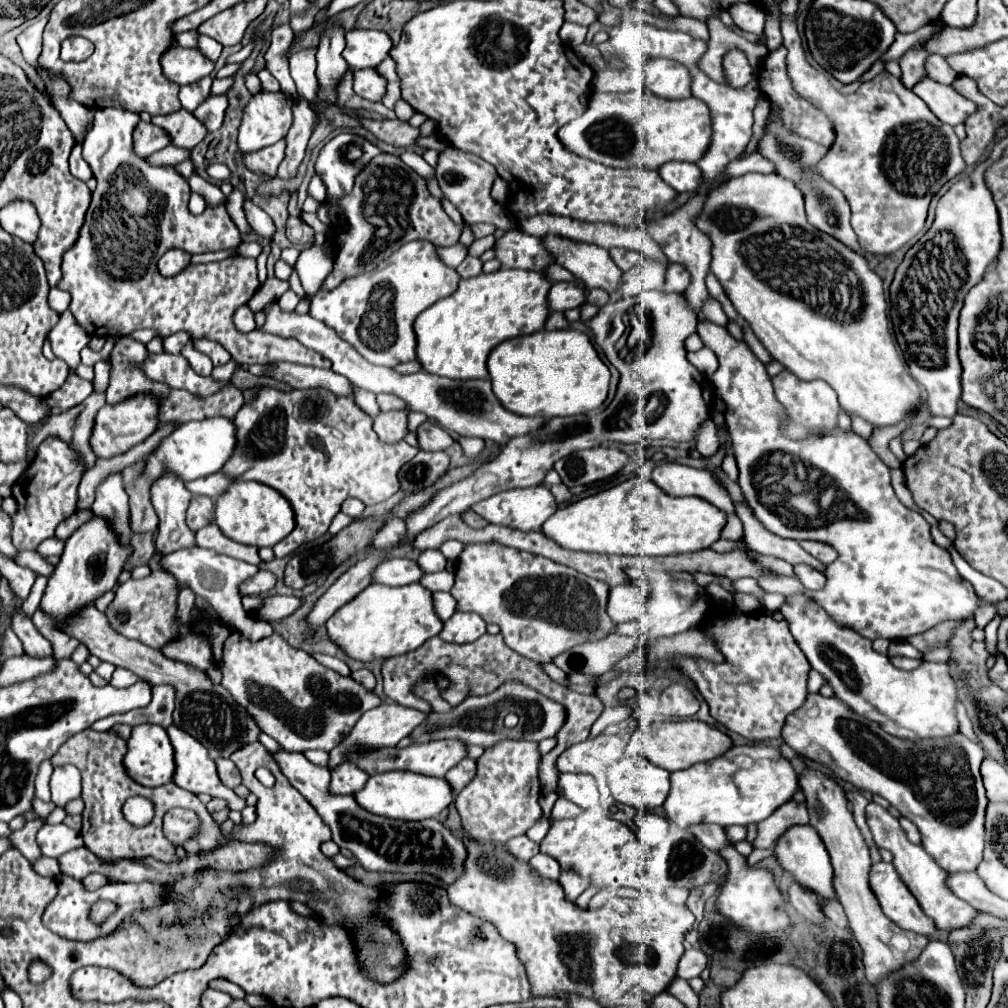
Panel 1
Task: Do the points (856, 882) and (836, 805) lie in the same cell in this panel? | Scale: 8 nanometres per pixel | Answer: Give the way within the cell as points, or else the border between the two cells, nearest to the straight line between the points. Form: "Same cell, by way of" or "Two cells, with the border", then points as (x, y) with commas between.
Same cell, by way of (851, 844)

